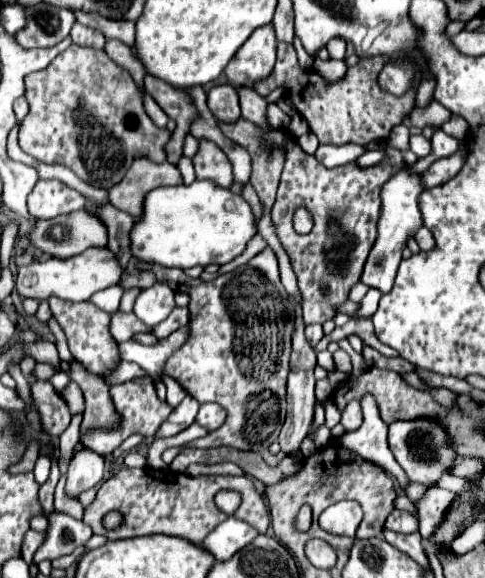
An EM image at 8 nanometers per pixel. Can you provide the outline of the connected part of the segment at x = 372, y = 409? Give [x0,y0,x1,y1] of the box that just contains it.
[341,393,409,491]

